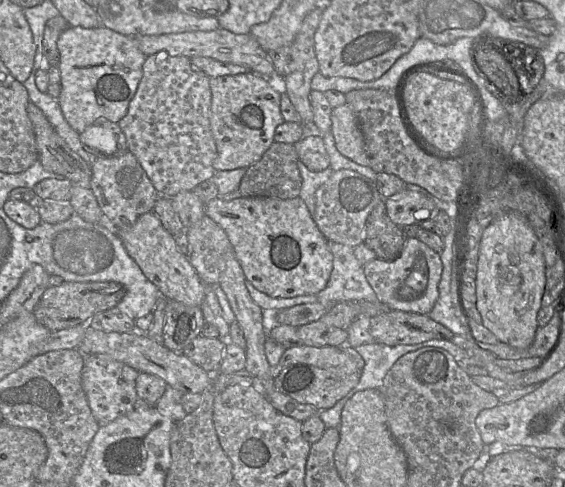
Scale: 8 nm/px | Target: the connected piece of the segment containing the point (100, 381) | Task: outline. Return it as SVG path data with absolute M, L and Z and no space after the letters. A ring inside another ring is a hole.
M107 355L86 356L81 373L81 384L99 426L106 425L135 410L134 405L138 399L135 388L138 374L139 371L136 369L115 361Z

